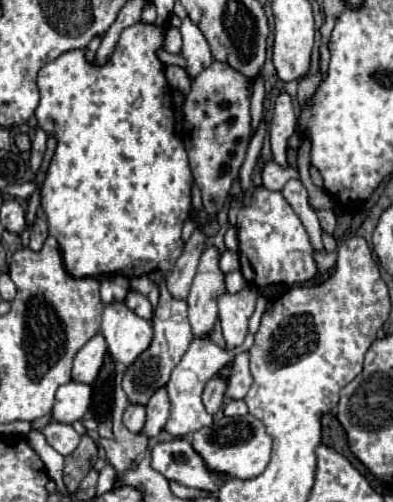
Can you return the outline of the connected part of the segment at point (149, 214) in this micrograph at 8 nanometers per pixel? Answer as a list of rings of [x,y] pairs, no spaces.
[[[138,21],[122,31],[114,53],[108,57],[104,65],[96,65],[94,61],[86,59],[86,49],[72,49],[56,57],[54,61],[46,63],[38,71],[38,89],[40,89],[40,103],[36,107],[36,119],[38,127],[46,131],[46,135],[52,135],[56,139],[56,151],[52,155],[52,161],[46,169],[46,177],[40,187],[40,201],[42,209],[48,219],[50,235],[58,239],[62,247],[62,259],[66,265],[66,271],[74,277],[96,277],[96,275],[124,275],[128,279],[150,275],[154,271],[162,271],[164,275],[170,273],[182,253],[182,239],[180,231],[184,221],[190,217],[192,209],[192,185],[194,177],[188,165],[188,155],[184,149],[182,139],[174,131],[174,109],[172,109],[172,91],[164,77],[164,63],[158,59],[158,51],[164,49],[164,27],[156,23],[144,23]]]

